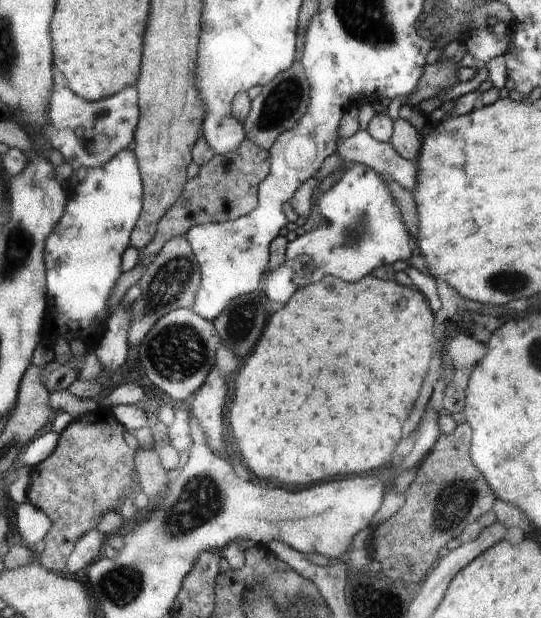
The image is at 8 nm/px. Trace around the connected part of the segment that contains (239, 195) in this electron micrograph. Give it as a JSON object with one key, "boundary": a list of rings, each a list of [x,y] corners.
{"boundary":[[[247,137],[236,149],[222,155],[215,155],[199,168],[196,177],[185,183],[180,199],[160,220],[152,242],[141,252],[141,266],[153,264],[161,249],[172,238],[187,236],[197,225],[234,221],[253,212],[258,205],[258,190],[270,173],[270,154],[253,139]]]}

